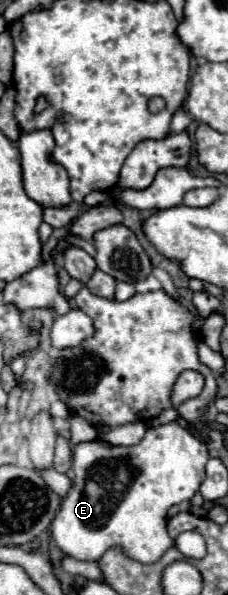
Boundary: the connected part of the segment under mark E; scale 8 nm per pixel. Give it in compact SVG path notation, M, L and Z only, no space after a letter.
M178 422L162 424L158 428L148 428L146 436L134 446L112 446L110 442L104 440L78 444L72 460L72 470L74 470L72 488L62 500L60 512L52 522L52 536L58 548L66 556L84 562L98 562L106 550L116 546L126 556L144 564L152 564L160 560L160 556L170 546L174 546L174 540L168 536L168 528L166 528L168 510L174 504L192 500L202 480L206 478L204 466L208 458L210 456L206 444L198 440L194 434L186 432Z

